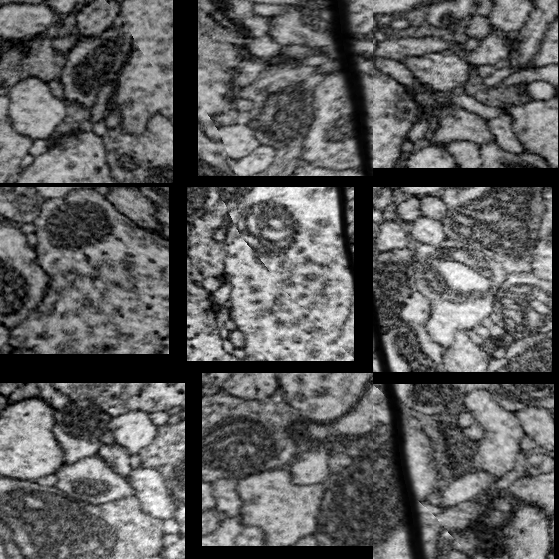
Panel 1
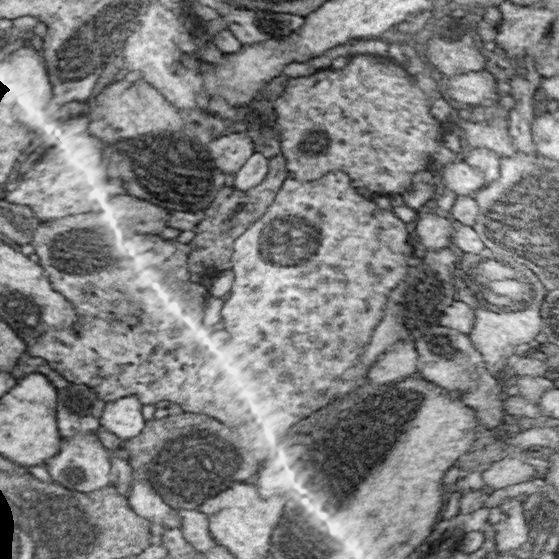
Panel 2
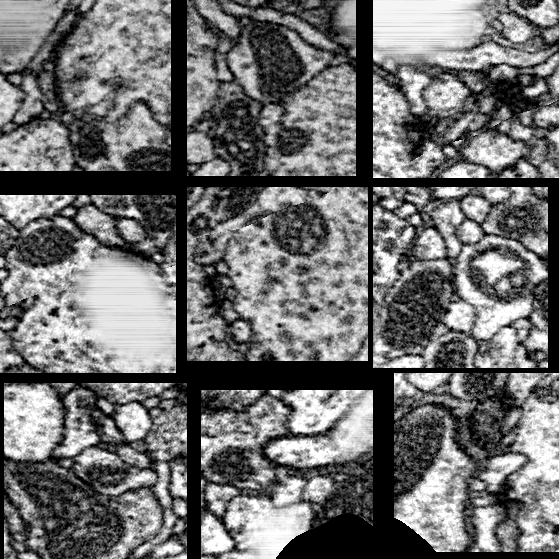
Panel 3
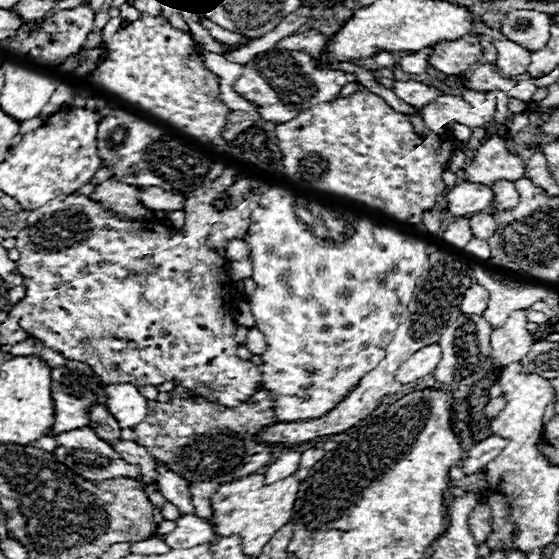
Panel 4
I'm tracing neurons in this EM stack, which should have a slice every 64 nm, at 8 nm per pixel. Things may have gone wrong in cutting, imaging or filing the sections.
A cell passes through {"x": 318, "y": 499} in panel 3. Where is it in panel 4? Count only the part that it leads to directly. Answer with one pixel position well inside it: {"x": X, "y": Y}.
{"x": 310, "y": 457}

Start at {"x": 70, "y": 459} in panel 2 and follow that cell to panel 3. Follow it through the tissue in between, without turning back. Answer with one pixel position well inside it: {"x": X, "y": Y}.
{"x": 102, "y": 471}

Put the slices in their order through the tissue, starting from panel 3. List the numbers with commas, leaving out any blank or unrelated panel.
3, 4, 1, 2

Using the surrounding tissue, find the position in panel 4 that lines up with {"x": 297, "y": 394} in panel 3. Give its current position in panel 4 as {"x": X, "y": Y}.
{"x": 294, "y": 381}

